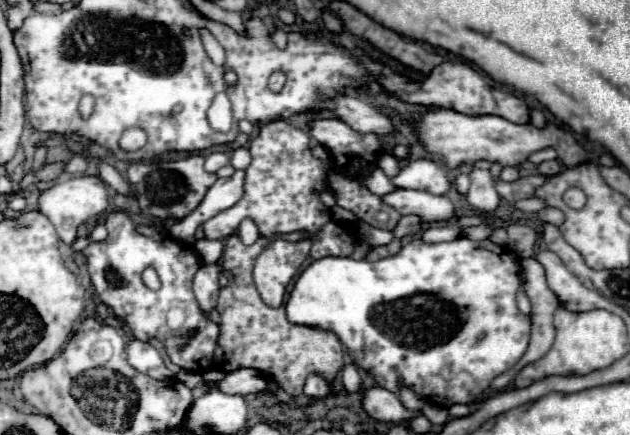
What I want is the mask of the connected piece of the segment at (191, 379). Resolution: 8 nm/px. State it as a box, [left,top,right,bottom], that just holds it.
[177,370,203,388]

